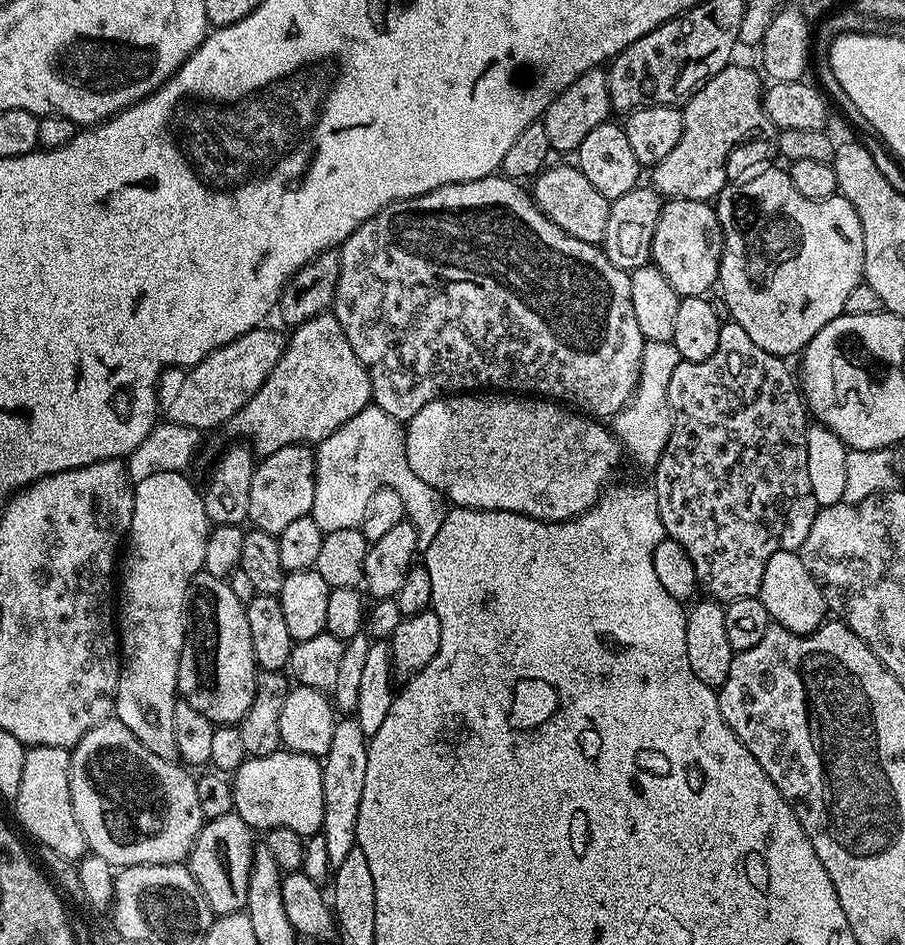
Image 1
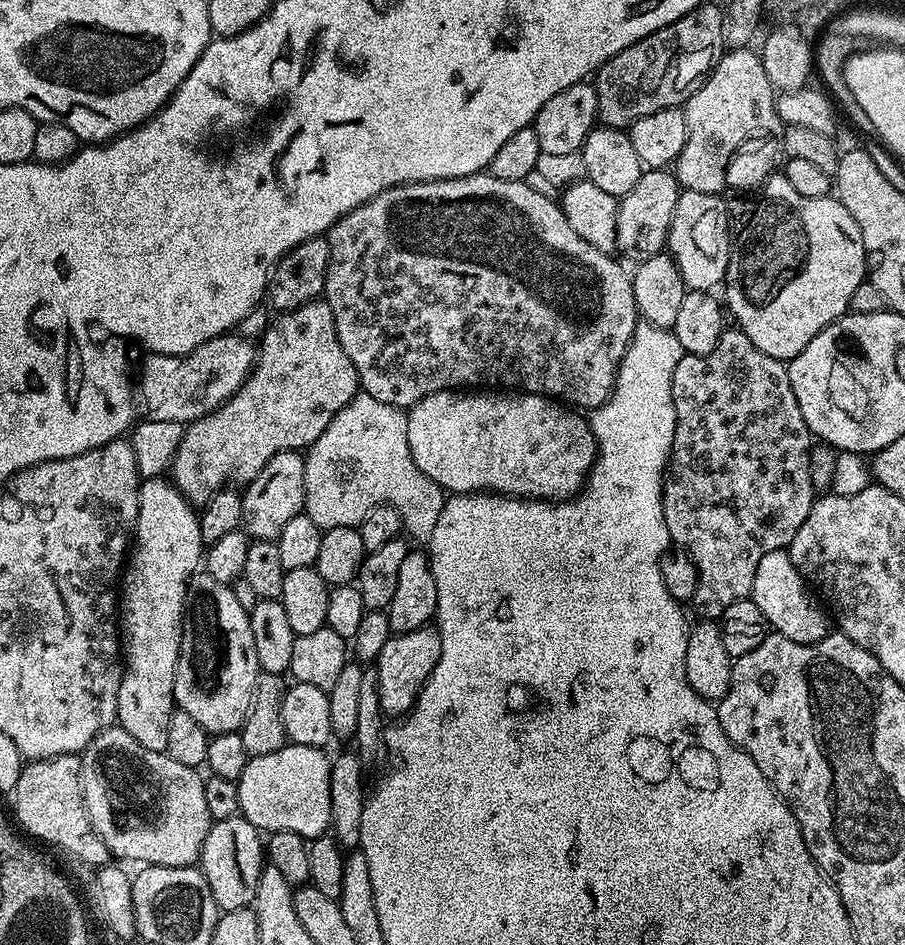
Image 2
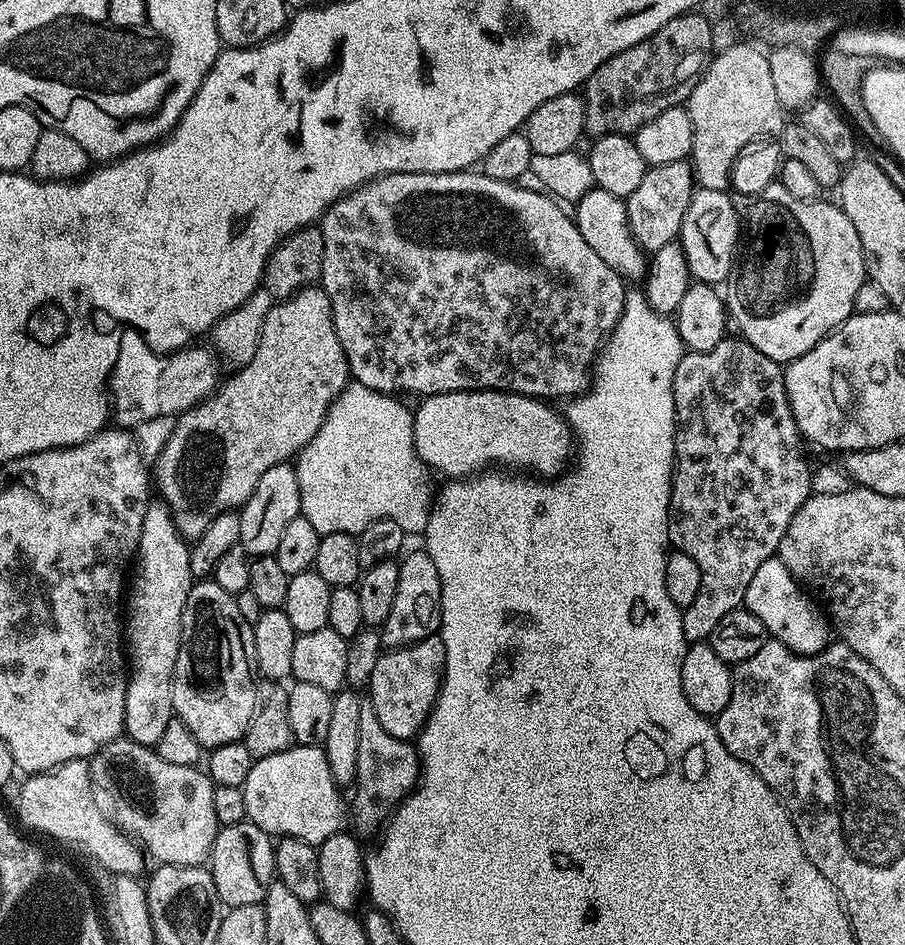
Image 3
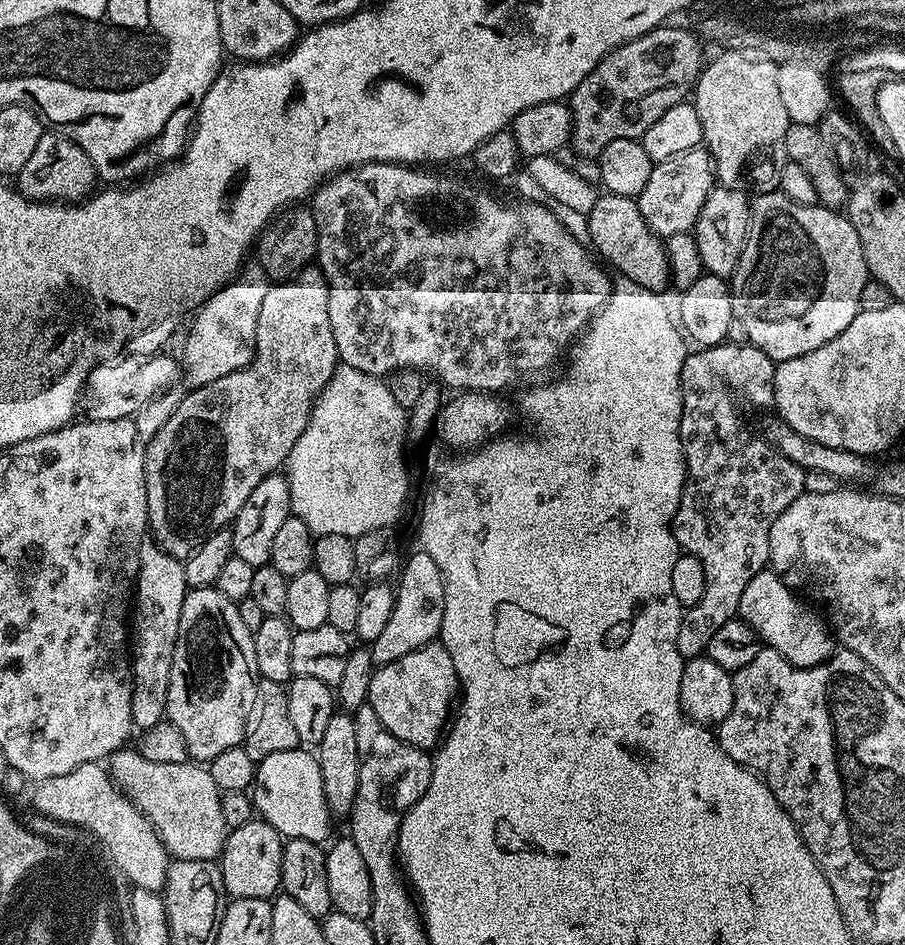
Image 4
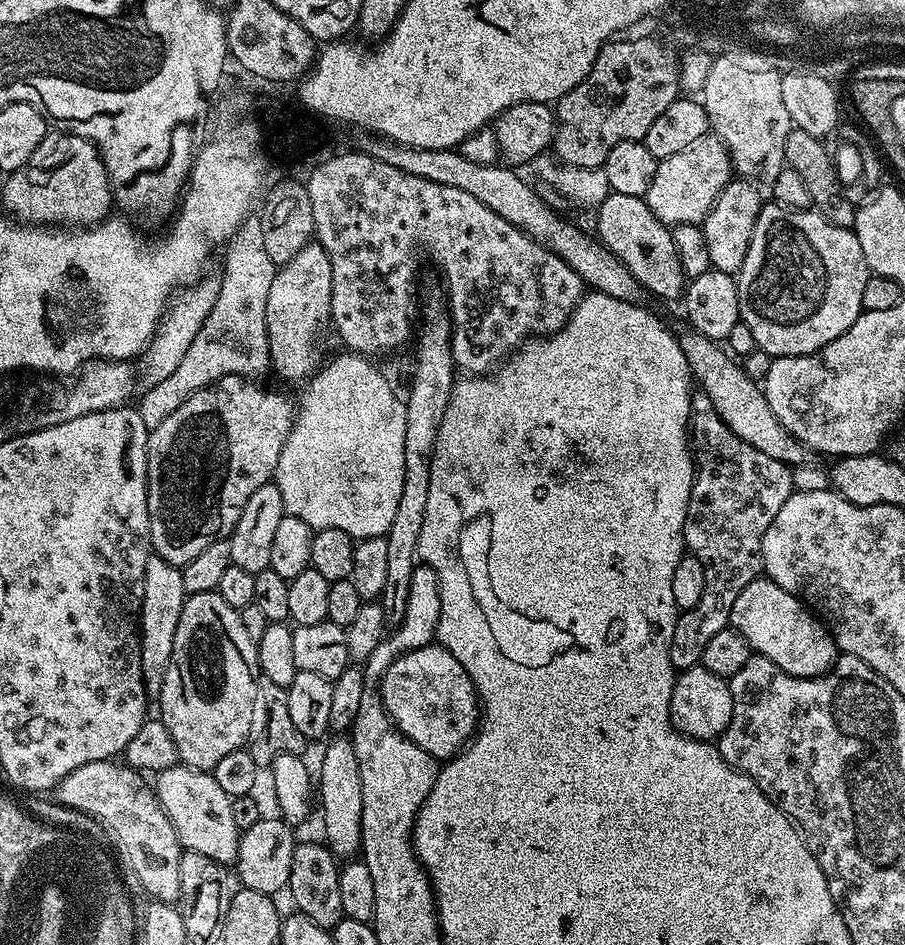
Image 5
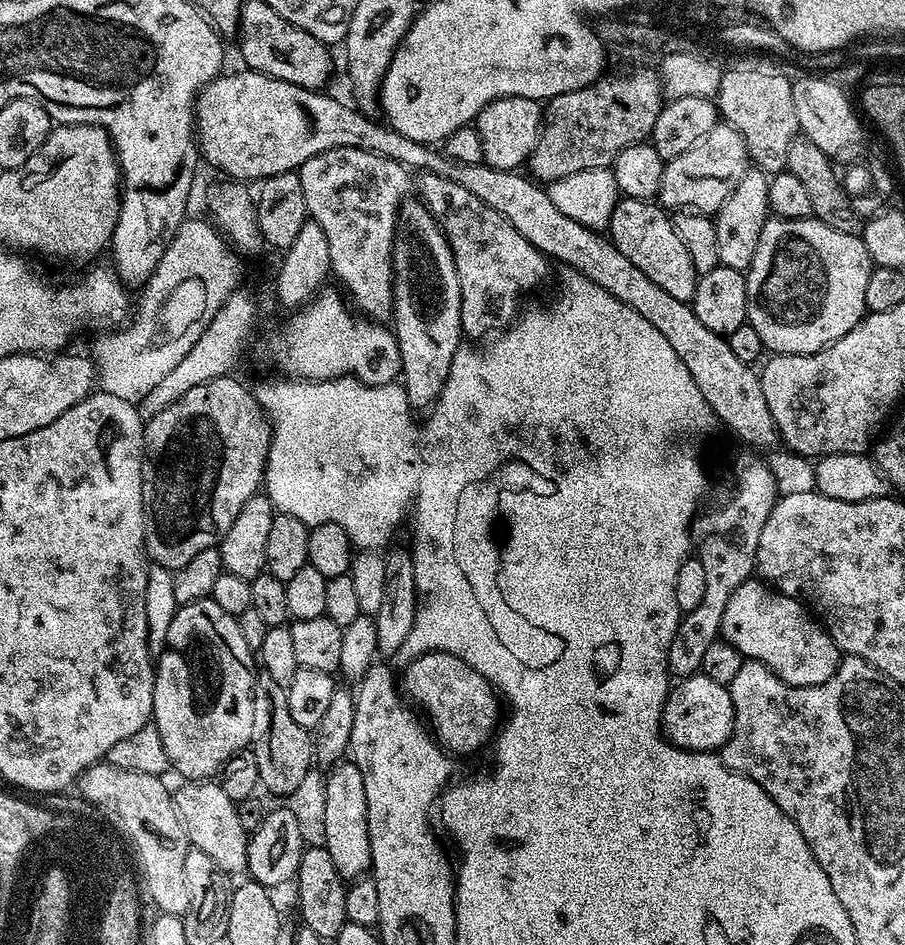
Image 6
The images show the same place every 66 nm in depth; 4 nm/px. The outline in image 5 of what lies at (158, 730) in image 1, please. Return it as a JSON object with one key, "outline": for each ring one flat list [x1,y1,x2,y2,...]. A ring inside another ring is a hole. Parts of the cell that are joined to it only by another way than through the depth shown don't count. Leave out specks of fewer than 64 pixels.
{"outline":[[149,555,144,575,144,597,140,607,140,665,144,675,144,689,149,697,159,697,162,690,166,666,174,650,174,630,178,630,178,618,182,618,185,599,180,568,166,562,161,556]]}

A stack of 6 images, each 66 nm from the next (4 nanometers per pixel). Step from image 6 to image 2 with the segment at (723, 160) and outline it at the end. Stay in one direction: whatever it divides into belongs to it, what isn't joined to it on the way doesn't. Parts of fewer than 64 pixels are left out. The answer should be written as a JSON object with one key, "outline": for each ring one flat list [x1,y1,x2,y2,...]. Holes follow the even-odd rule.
{"outline":[[653,168,640,175,630,194,619,197,616,206,616,252,625,261,639,262,665,251,670,222,674,218,674,206,678,206,681,191,671,171]]}

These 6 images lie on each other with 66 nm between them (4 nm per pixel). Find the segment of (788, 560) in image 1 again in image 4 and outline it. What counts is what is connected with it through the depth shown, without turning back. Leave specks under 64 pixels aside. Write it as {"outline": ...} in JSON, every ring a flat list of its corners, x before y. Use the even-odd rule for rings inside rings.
{"outline":[[765,570,750,578,750,586,746,586,742,593,738,616,760,635,767,647,778,650,778,654,782,654,782,658,794,666,813,668,832,657,834,636,825,617,811,603,805,602,793,589,788,588,777,572]]}

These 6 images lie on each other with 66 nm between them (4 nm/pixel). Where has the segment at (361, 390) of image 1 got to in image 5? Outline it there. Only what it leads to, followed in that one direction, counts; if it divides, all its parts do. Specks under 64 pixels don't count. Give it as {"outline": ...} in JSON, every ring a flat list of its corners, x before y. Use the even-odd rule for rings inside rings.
{"outline":[[319,242,302,246,290,262,279,265,270,294,266,297,266,334,272,359,271,371,284,380,307,381,321,367,320,339,332,315,332,271,330,258],[224,376,221,380,216,380,213,384,207,384,204,388,191,392,158,426,148,433,148,517,150,518,150,538,152,539,151,551,155,555,161,556,166,562,183,566,190,562,190,558,195,558,197,554,202,554,210,542,222,540,232,535,234,526,238,518,242,518,242,510,246,502,250,502,250,494,258,490,258,486,269,483,275,477,278,458,282,454,282,446,286,444,286,438,292,429,292,422,296,418,296,408,280,392,263,392,260,388,248,388,249,381,242,376]]}

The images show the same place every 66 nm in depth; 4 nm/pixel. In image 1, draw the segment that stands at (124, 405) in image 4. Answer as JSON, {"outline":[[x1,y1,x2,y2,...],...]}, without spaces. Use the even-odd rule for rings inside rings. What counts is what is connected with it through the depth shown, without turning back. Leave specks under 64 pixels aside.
{"outline":[[269,326,252,328,237,340,216,348,192,368,166,368,156,385,158,412,169,425,182,428,216,428,236,416,258,392,284,353,285,337]]}

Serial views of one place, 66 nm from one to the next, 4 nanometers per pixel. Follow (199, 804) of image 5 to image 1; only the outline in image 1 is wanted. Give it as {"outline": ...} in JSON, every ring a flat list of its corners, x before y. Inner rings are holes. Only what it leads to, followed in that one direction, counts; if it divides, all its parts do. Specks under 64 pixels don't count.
{"outline":[[115,718,106,719,98,726,94,726,94,730,87,732,78,741,75,748,71,749,71,754,72,761,70,762,70,770,68,771,68,785,70,786,72,817,78,822,78,826,84,835,87,851,91,855,110,862,117,869,138,866,139,864,178,864,187,861,188,854,191,852,196,841,196,836,206,823,202,810,198,806,196,776,193,773,188,773,191,771,187,767,181,766,176,760,158,758,158,754,150,754,150,750,146,750,146,746,142,746,142,742,138,742,134,738,134,734,130,734,130,730,126,730,126,726,122,726,122,722]]}

